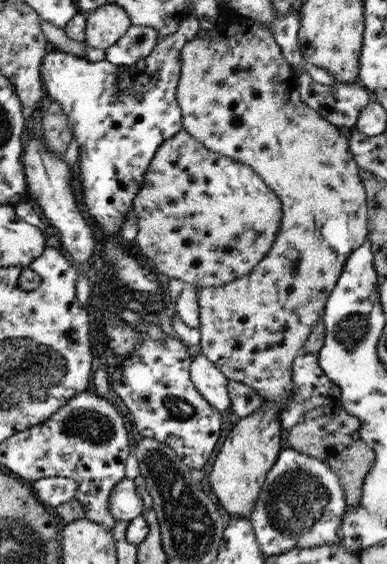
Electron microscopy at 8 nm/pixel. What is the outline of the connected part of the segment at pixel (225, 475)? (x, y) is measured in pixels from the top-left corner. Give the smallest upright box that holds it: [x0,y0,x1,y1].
[177,16,369,519]

